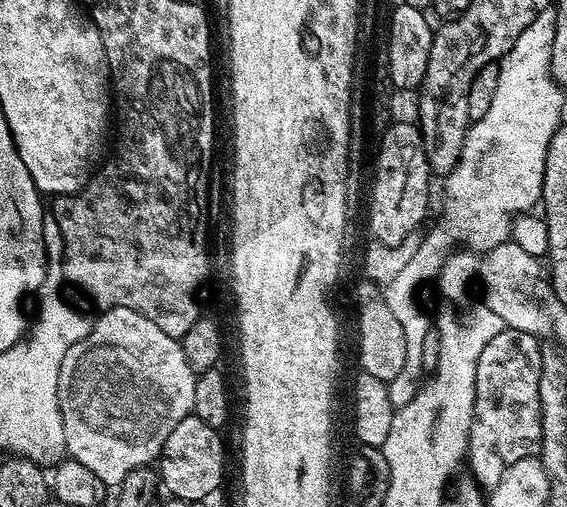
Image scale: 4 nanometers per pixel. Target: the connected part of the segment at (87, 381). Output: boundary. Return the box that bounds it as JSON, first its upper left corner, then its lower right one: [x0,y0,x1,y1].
[58,306,198,488]

